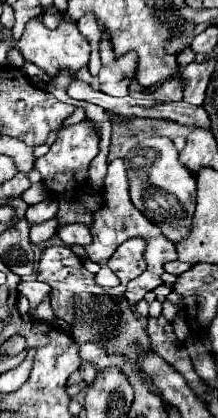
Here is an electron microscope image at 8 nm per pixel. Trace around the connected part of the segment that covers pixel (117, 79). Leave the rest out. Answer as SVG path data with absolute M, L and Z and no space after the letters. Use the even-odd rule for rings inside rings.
M105 32L101 36L99 54L101 54L101 64L103 64L97 76L101 92L111 94L111 96L125 96L129 92L129 84L137 70L137 54L127 52L123 56L117 56Z

